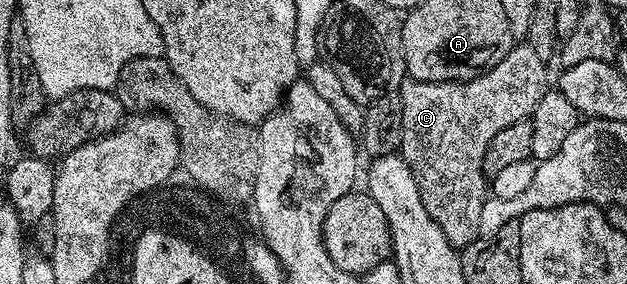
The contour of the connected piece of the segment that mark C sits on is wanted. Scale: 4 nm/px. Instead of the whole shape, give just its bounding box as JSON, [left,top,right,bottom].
[398,41,548,249]

